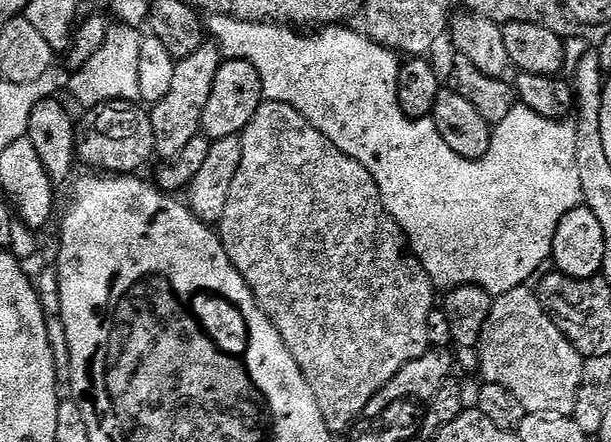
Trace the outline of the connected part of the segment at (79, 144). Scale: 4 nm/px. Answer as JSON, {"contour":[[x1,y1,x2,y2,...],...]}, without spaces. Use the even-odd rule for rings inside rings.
{"contour":[[139,102,99,103,97,107,89,107,78,119,76,129,76,154,81,164,97,167,103,173,113,175,136,175,156,155,154,141,154,125,147,110]]}

